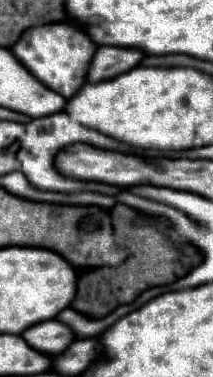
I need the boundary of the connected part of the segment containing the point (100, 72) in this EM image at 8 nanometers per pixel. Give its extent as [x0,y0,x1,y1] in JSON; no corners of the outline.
[87,46,143,84]

